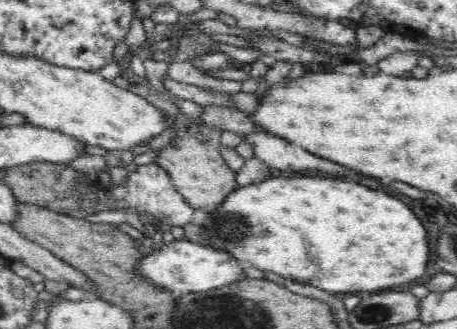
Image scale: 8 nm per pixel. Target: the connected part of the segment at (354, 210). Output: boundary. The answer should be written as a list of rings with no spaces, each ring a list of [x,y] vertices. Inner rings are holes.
[[[297,176],[290,178],[269,178],[263,183],[248,185],[239,188],[232,196],[225,200],[225,203],[217,209],[216,213],[210,214],[211,219],[206,221],[209,245],[232,253],[238,260],[247,260],[258,269],[267,269],[267,271],[277,271],[283,277],[291,277],[295,281],[303,281],[309,285],[317,285],[319,289],[325,291],[337,291],[339,293],[347,293],[347,291],[367,291],[367,293],[379,293],[379,291],[393,291],[393,287],[401,287],[407,283],[413,283],[421,277],[427,275],[429,263],[431,263],[431,239],[429,239],[429,231],[423,225],[423,221],[413,213],[413,209],[409,205],[405,205],[403,201],[395,199],[393,195],[381,193],[381,191],[373,191],[369,187],[363,187],[355,181],[341,181],[341,179],[321,179],[321,177],[303,177]]]

